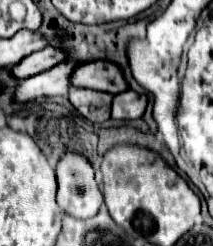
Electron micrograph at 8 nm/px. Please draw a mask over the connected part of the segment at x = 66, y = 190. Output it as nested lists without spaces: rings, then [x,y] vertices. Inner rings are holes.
[[[64,153],[58,167],[58,205],[64,213],[78,219],[90,219],[102,205],[102,193],[94,179],[94,169],[86,157]]]

